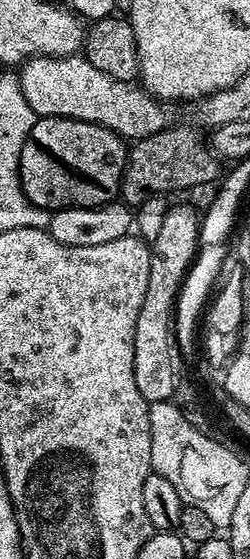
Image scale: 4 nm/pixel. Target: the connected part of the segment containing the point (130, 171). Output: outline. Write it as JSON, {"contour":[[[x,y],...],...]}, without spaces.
{"contour":[[[171,126],[129,145],[120,193],[121,199],[127,205],[140,206],[148,196],[166,196],[170,192],[194,188],[197,184],[213,185],[219,179],[220,161],[210,151],[204,136],[197,132],[199,129],[194,128]]]}

